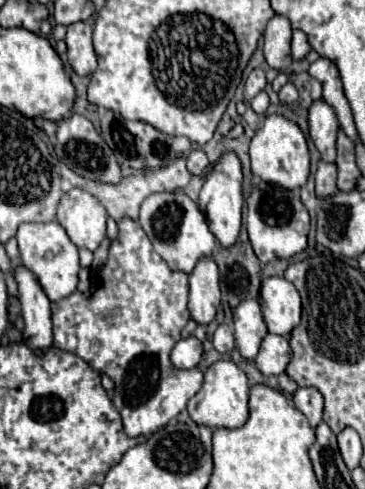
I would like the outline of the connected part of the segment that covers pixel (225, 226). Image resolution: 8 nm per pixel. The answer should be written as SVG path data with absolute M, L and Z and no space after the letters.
M224 154L218 164L212 168L208 174L202 190L200 190L200 200L198 206L202 214L208 220L210 232L216 236L216 240L222 244L222 248L230 248L236 244L238 234L240 234L240 210L242 210L242 170L240 170L240 160L236 154Z

